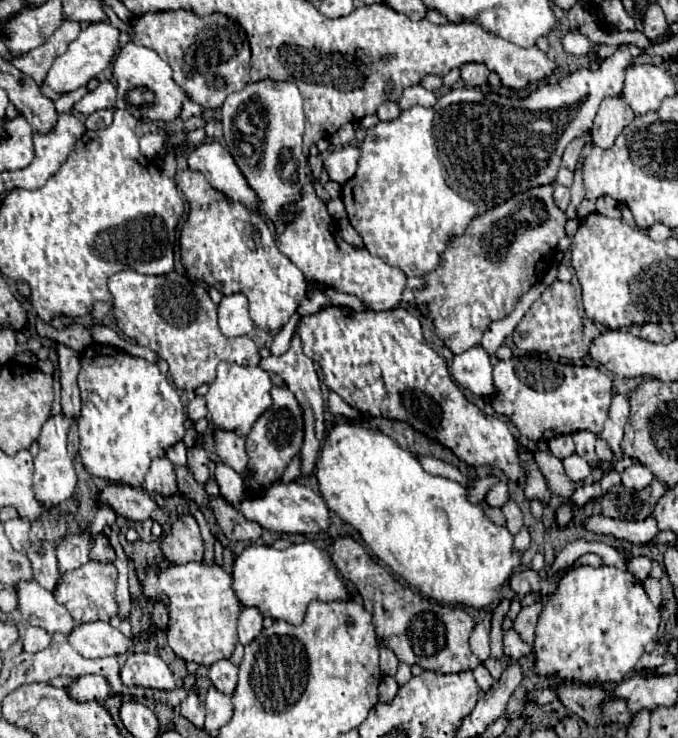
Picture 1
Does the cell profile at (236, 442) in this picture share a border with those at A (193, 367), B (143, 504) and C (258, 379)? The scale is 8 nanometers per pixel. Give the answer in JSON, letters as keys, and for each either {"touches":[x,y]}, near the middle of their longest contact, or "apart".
{"A":"apart","B":"apart","C":{"touches":[229,430]}}

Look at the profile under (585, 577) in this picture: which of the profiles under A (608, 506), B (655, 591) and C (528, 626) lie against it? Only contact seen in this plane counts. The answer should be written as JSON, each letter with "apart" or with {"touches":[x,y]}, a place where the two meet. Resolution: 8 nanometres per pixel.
{"A":"apart","B":{"touches":[648,597]},"C":{"touches":[536,623]}}

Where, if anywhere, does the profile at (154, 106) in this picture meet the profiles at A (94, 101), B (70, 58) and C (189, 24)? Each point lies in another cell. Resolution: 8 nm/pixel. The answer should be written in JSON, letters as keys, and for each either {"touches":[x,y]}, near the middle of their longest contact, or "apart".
{"A":{"touches":[116,93]},"B":{"touches":[116,53]},"C":{"touches":[166,62]}}

